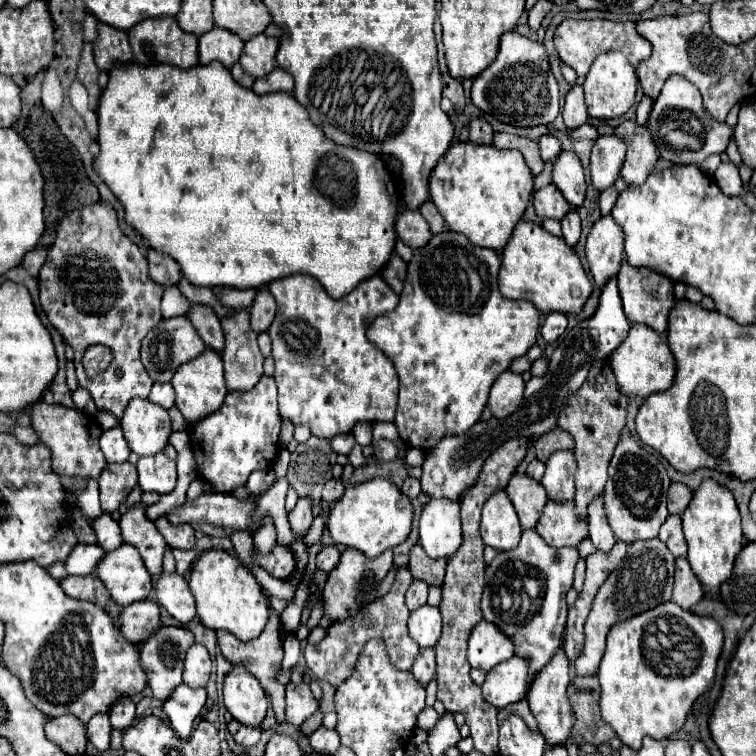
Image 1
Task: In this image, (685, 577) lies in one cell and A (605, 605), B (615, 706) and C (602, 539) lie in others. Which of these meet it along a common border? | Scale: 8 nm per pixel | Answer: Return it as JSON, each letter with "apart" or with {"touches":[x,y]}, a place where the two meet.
{"A":{"touches":[673,579]},"B":{"touches":[679,605]},"C":"apart"}

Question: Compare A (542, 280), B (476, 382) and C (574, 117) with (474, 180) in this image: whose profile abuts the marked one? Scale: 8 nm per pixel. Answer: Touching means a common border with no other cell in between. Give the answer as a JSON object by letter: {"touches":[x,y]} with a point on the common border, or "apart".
{"A":{"touches":[512,235]},"B":{"touches":[474,243]},"C":"apart"}

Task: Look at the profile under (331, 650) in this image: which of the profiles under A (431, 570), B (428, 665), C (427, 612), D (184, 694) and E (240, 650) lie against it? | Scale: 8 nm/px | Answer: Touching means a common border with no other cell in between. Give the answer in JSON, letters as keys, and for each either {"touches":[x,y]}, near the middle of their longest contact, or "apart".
{"A":{"touches":[410,572]},"B":{"touches":[415,659]},"C":{"touches":[409,632]},"D":"apart","E":"apart"}

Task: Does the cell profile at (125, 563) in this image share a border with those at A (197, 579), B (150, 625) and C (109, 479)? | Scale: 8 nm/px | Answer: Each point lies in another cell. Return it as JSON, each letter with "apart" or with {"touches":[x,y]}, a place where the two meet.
{"A":"apart","B":{"touches":[135,602]},"C":"apart"}

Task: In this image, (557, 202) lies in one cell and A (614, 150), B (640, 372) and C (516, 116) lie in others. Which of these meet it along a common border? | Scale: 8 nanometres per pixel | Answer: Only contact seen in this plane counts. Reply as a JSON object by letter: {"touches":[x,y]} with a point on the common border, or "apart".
{"A":"apart","B":"apart","C":"apart"}

